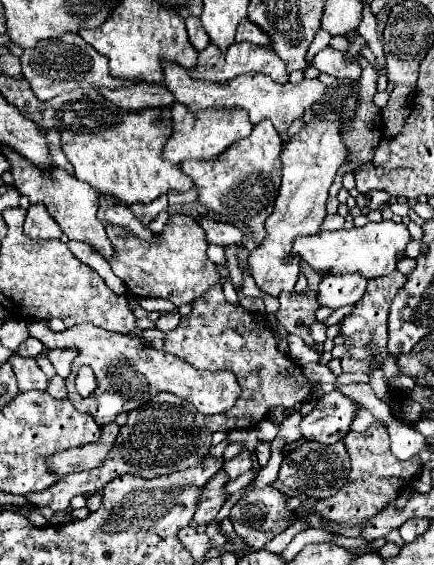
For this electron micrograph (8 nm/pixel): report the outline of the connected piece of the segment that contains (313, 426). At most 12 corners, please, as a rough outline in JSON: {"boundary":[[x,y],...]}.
{"boundary":[[326,393],[302,419],[302,437],[324,445],[350,431],[360,405]]}

